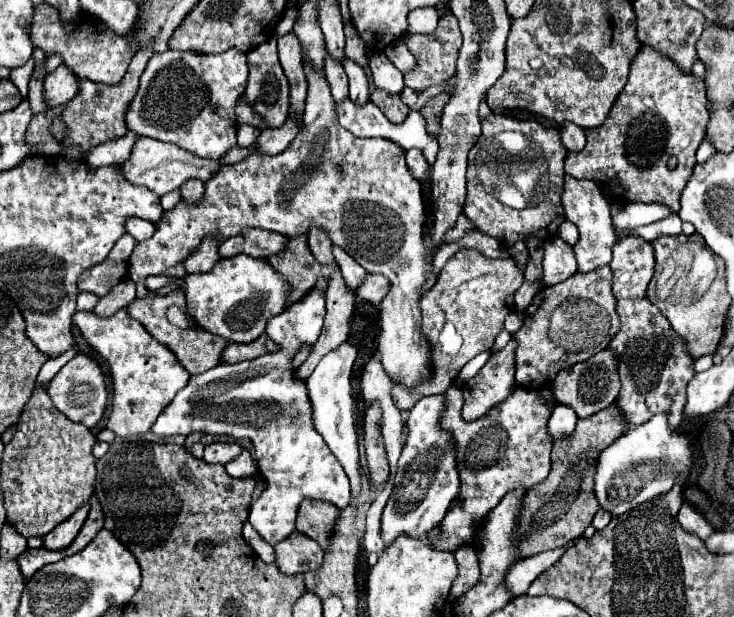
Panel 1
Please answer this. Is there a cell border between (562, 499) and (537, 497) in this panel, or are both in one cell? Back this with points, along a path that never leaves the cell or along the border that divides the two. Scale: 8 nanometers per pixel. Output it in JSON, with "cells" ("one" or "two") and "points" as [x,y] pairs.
{"cells":"one","points":[[549,498]]}

